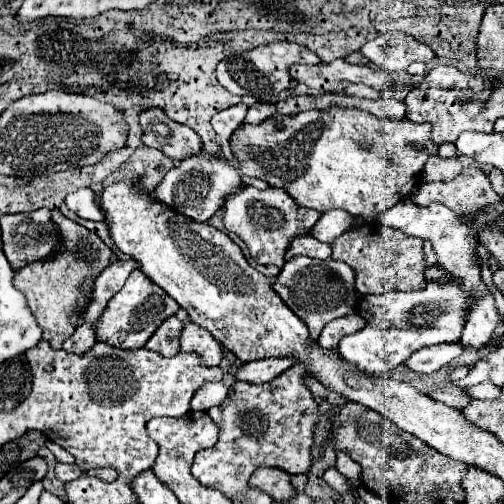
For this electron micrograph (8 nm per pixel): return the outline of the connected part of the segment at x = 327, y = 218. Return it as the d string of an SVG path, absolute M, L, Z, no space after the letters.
M330 210L320 216L320 220L312 226L310 232L314 234L314 238L332 244L340 234L350 230L352 224L354 224L354 218L344 210Z

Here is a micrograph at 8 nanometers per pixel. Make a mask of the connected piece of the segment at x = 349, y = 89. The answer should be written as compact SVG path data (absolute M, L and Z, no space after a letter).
M342 84L342 86L344 86L346 96L358 96L358 98L370 98L370 100L382 98L382 94L370 86L362 86L362 84Z

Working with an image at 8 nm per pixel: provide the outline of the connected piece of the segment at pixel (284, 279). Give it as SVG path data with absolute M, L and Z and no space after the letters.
M296 256L284 264L274 286L284 304L308 324L310 338L316 340L322 328L334 318L356 312L358 294L354 288L354 270L338 260L314 260L308 256Z

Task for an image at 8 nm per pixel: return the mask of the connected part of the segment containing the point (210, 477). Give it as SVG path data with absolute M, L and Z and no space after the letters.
M294 364L286 372L282 372L274 382L266 384L248 384L248 382L234 382L228 390L228 396L222 404L208 410L208 416L218 426L218 442L208 448L200 450L194 458L192 474L204 486L232 492L233 496L244 492L248 486L248 478L258 466L274 466L286 470L288 474L306 474L310 470L310 446L312 446L312 430L318 422L318 408L312 400L310 390L302 384L304 376L308 376L302 364Z

